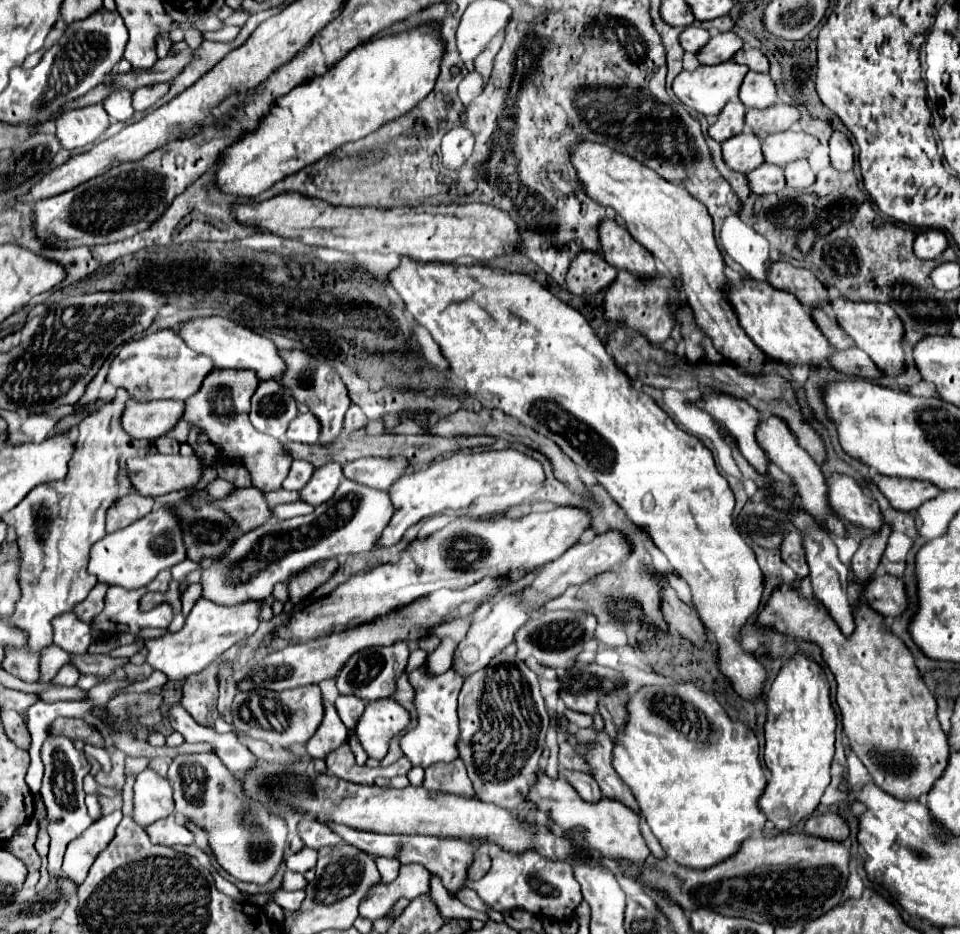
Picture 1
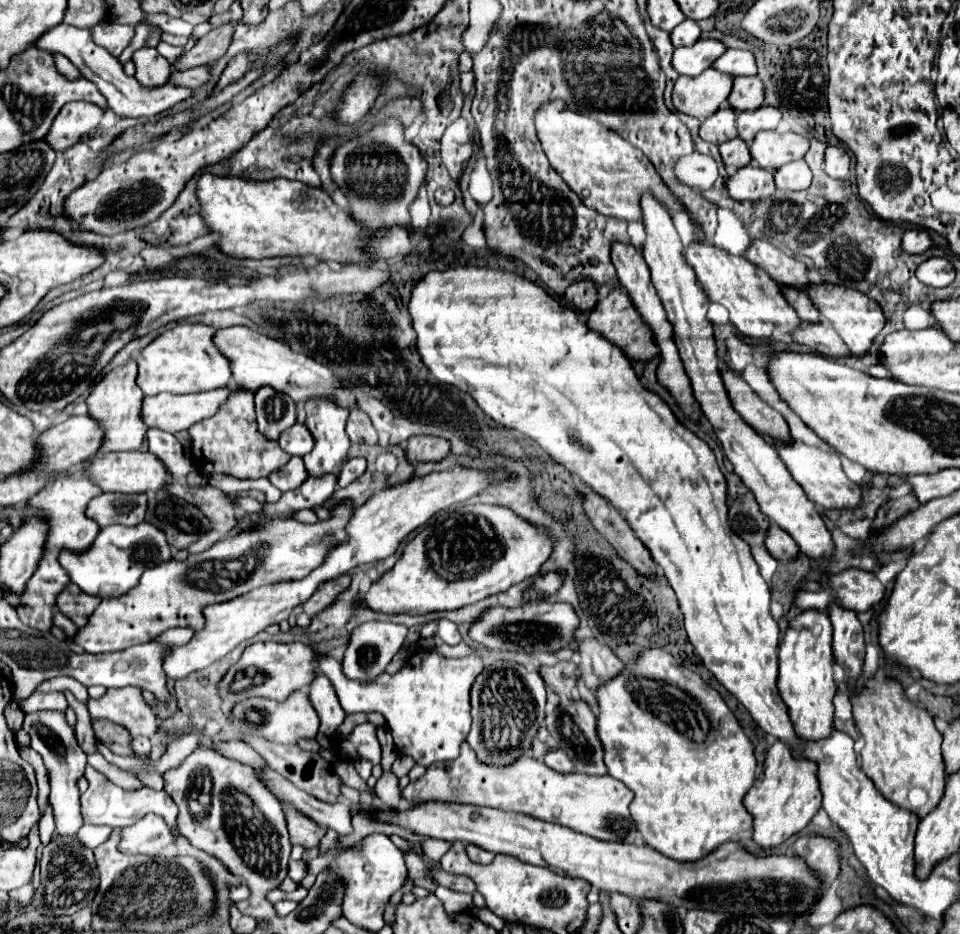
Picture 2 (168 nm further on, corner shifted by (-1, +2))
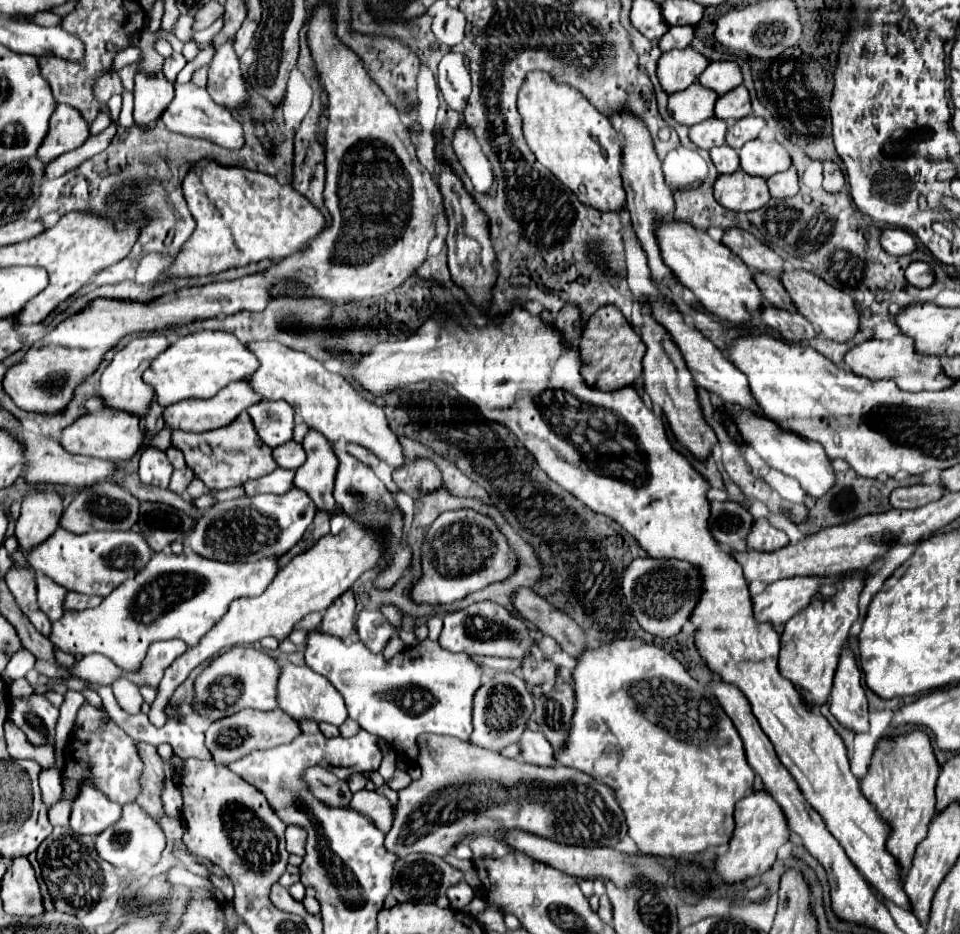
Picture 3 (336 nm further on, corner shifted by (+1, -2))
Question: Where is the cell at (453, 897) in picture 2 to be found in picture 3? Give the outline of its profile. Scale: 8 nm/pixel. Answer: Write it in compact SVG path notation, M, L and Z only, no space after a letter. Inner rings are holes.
M462 880L458 886L452 886L448 892L446 892L448 900L450 900L450 908L454 910L464 910L464 906L468 906L474 898L474 890Z

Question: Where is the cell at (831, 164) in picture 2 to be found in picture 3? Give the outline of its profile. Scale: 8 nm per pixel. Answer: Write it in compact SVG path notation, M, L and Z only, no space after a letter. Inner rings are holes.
M826 160L824 162L824 190L838 192L844 188L844 184L846 184L846 178L844 178L844 172L840 170L840 166L832 160Z

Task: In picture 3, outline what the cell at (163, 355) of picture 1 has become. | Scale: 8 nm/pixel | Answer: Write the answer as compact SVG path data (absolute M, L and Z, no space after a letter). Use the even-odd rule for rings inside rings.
M198 330L186 334L160 352L150 368L144 370L144 382L154 388L156 402L170 406L184 398L210 398L224 386L236 380L246 380L258 368L254 354L230 332L224 330Z

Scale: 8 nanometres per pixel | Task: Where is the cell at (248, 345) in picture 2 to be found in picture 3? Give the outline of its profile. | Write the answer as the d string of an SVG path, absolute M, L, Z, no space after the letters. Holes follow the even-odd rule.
M274 340L250 342L248 348L260 362L258 370L250 376L248 382L254 388L254 392L262 394L264 400L286 400L294 408L298 420L322 432L332 444L338 444L340 440L360 444L392 468L404 464L400 442L396 434L390 430L384 410L374 402L362 398L354 390L354 386L346 382L342 376L328 372L320 360L308 356L306 352L292 350Z

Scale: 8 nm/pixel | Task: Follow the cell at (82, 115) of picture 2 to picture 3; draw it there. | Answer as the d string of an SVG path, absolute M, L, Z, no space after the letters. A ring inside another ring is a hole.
M58 104L50 118L50 130L46 134L46 140L38 148L36 156L48 164L60 154L84 144L88 136L90 126L84 120L84 116L68 104Z

